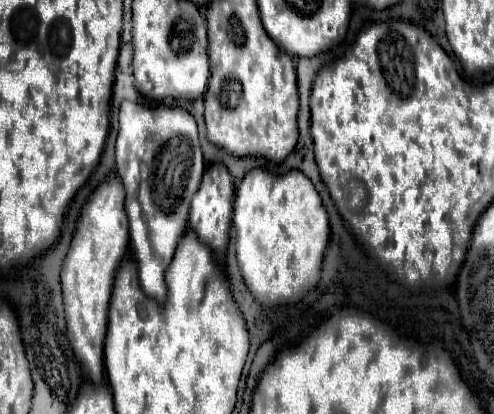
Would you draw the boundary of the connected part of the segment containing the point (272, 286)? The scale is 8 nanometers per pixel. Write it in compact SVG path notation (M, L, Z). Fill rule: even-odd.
M263 168L249 170L235 194L233 226L237 232L237 262L241 276L245 280L245 286L261 306L273 308L283 304L283 300L303 298L319 284L321 262L329 240L329 220L317 190L303 172L291 170L279 176Z

